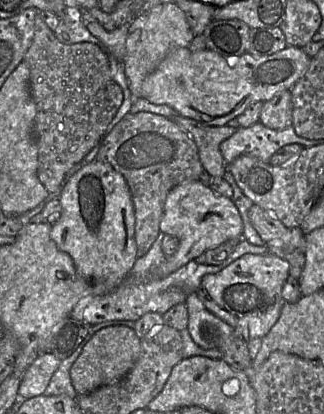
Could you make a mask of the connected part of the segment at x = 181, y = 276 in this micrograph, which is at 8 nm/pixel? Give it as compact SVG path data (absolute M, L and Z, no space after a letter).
M160 231L148 252L136 259L131 274L115 290L105 295L91 295L82 298L73 308L71 317L94 325L112 320L130 320L135 322L142 315L149 312L163 315L173 306L185 303L186 298L191 293L197 293L202 278L206 274L221 271L245 254L269 254L268 247L265 244L254 245L242 238L233 252L221 264L209 265L199 263L194 259L165 278L153 278L153 269L167 258L162 250L164 236L165 233Z

